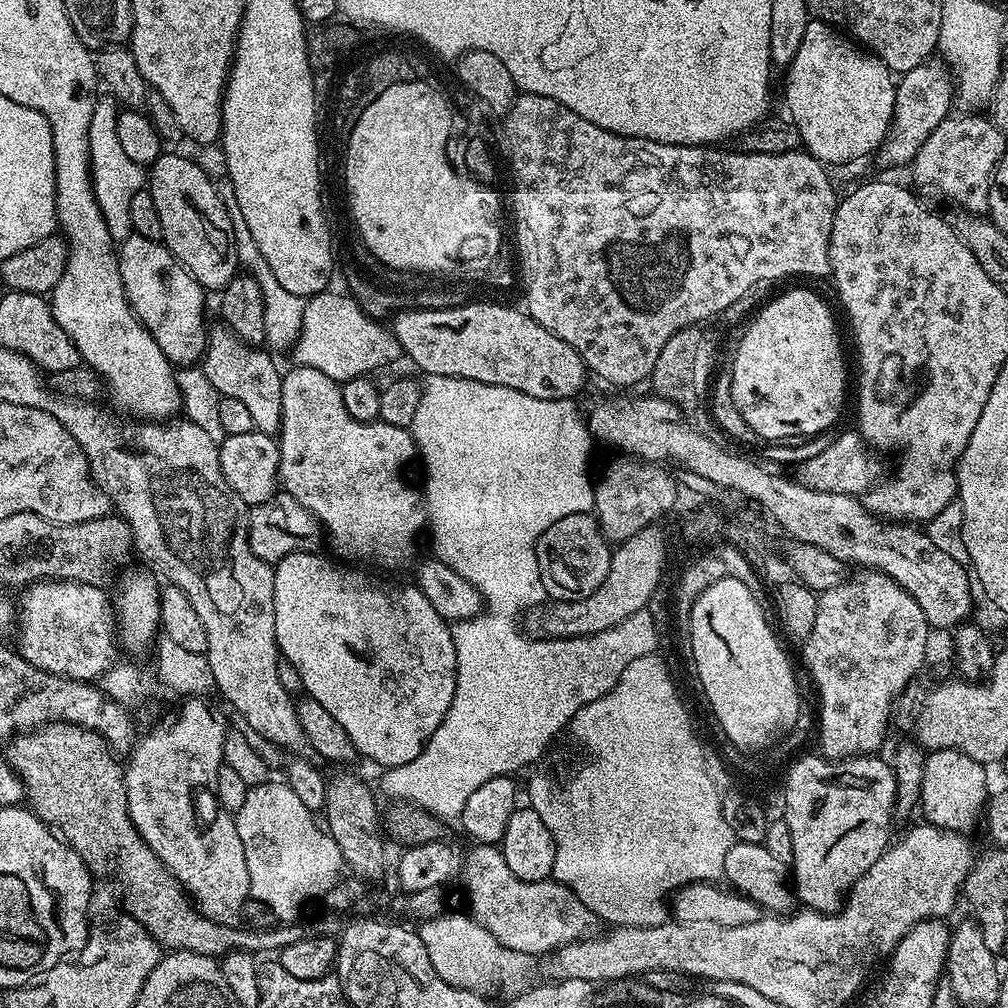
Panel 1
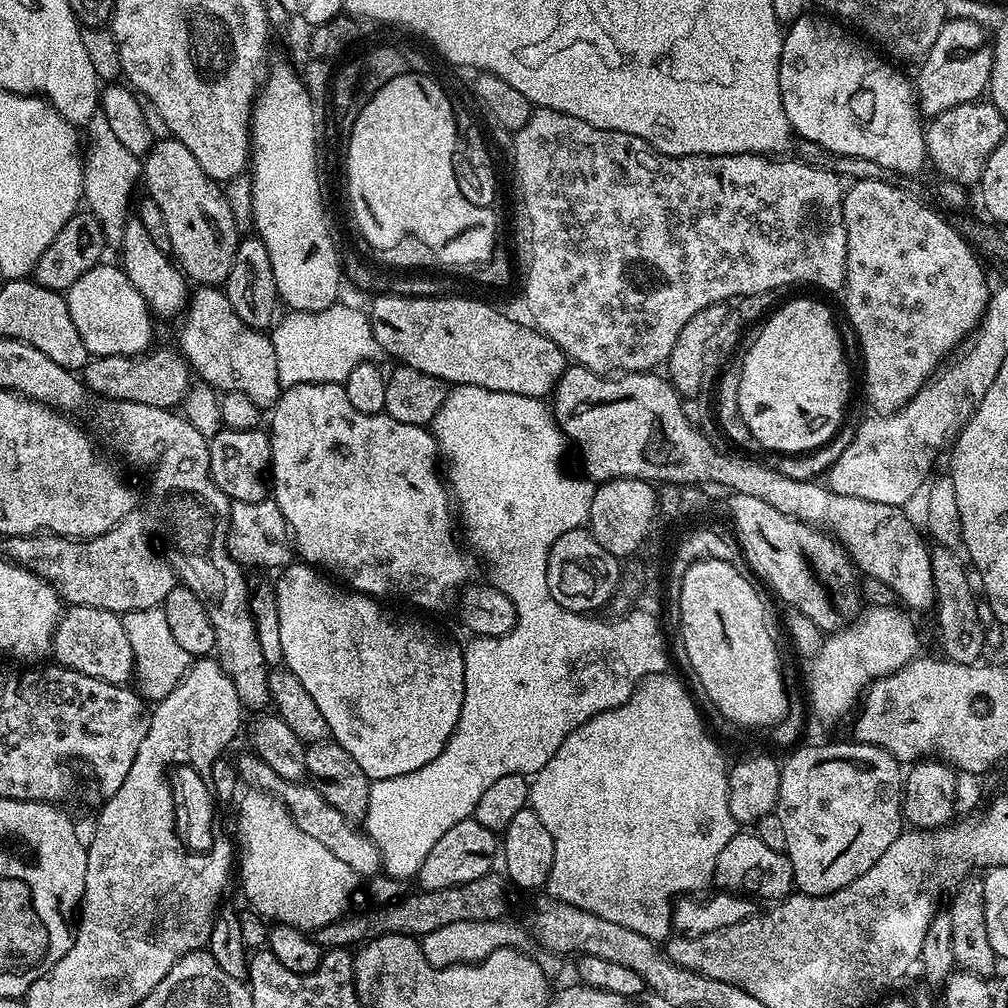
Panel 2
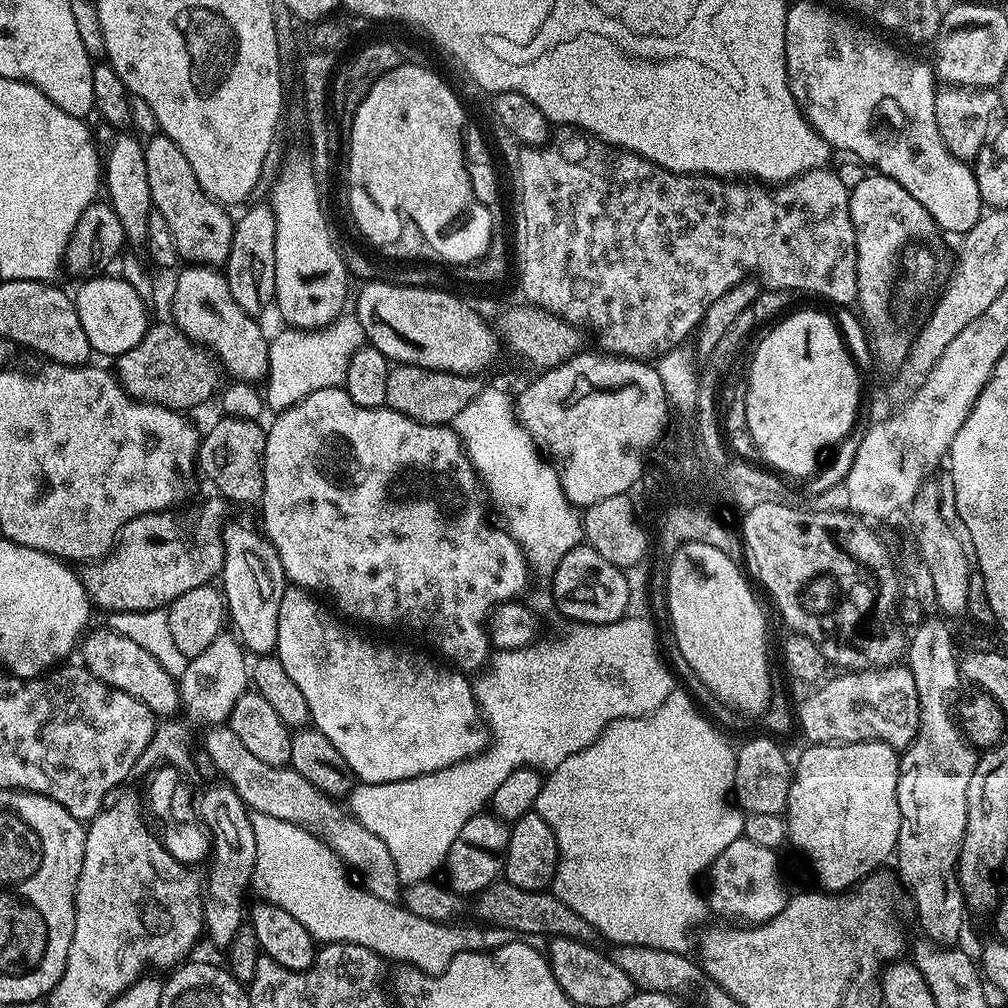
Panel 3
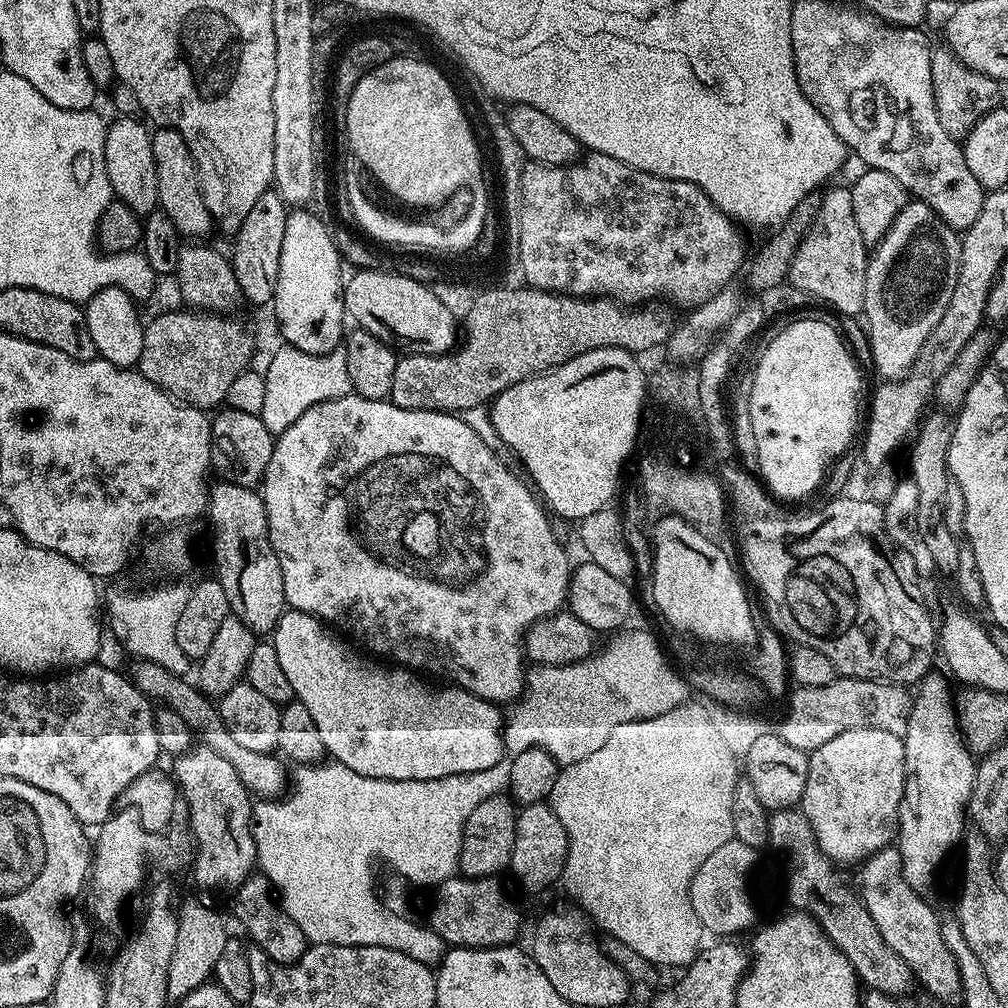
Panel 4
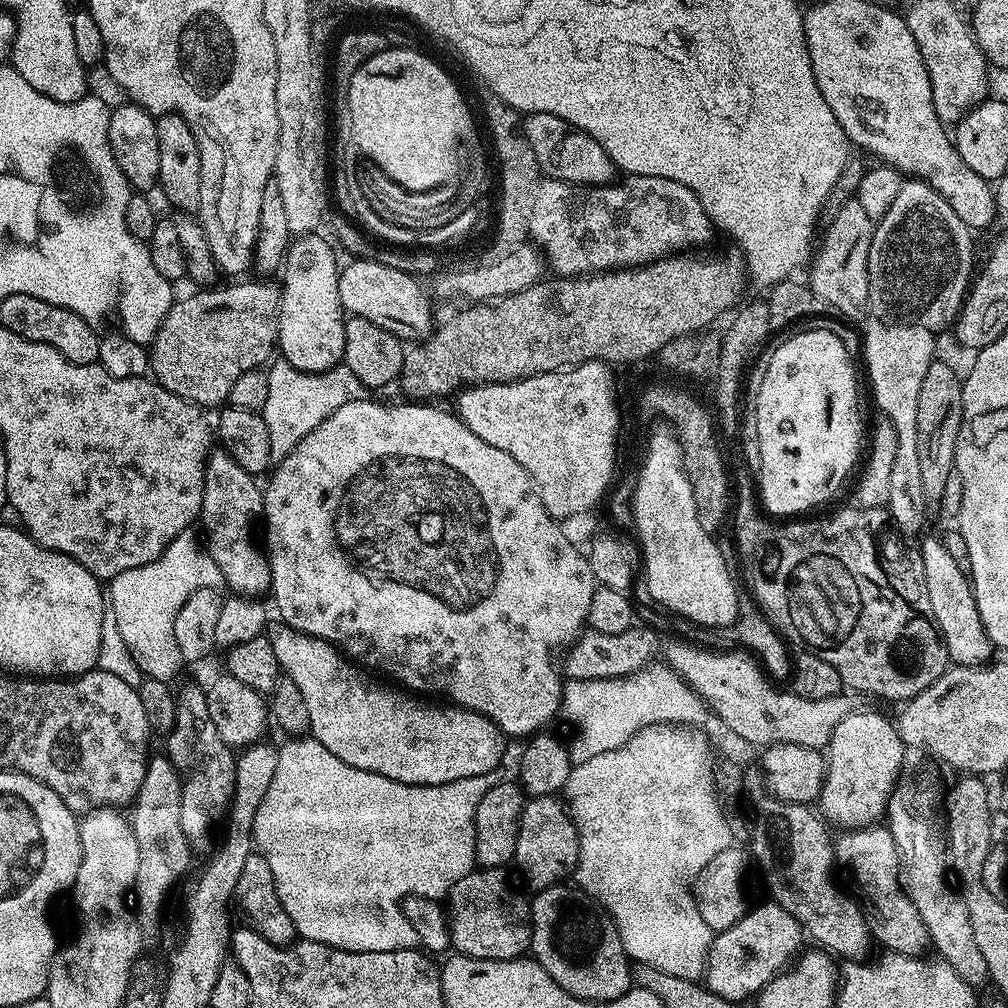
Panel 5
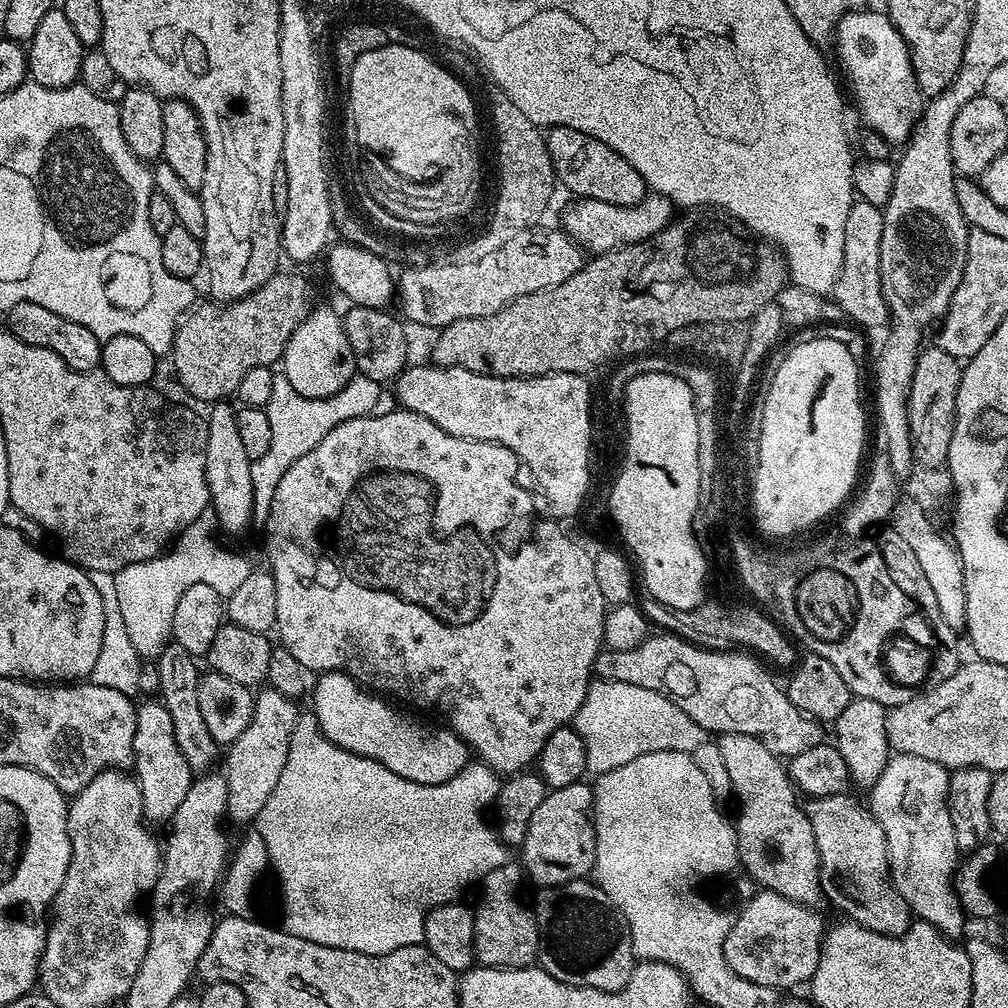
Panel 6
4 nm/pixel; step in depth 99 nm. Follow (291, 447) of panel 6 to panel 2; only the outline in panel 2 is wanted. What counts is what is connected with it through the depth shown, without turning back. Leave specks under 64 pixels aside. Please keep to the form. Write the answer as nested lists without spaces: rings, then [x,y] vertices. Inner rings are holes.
[[[337,302],[326,310],[289,311],[287,315],[280,316],[270,332],[274,354],[278,358],[281,389],[299,384],[343,384],[346,378],[350,378],[350,370],[354,370],[354,366],[381,359],[378,338],[374,338],[368,313],[363,307],[360,309]]]

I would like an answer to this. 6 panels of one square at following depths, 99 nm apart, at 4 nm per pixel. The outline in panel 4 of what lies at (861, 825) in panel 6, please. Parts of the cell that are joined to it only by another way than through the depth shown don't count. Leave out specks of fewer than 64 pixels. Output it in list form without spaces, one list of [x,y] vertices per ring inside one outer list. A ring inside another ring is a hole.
[[[889,846],[878,850],[859,865],[858,871],[860,871],[856,876],[857,882],[860,883],[858,899],[866,906],[870,918],[874,918],[874,926],[878,926],[878,934],[886,938],[886,946],[890,946],[890,950],[894,950],[894,954],[898,954],[898,958],[902,958],[902,962],[910,966],[912,975],[918,984],[921,984],[932,995],[941,996],[944,1000],[952,1000],[955,996],[957,999],[961,995],[958,966],[946,942],[942,942],[941,917],[936,917],[935,910],[924,901],[925,897],[914,891],[909,882],[906,882],[906,878],[903,877],[903,858],[900,857],[899,849],[896,846]]]

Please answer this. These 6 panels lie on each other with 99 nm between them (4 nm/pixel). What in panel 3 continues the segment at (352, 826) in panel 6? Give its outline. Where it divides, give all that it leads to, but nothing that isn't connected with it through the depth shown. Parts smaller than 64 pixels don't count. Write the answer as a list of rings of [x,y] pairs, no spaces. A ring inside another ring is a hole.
[[[459,760],[449,768],[443,768],[430,774],[422,774],[418,778],[386,782],[385,784],[357,783],[350,793],[352,800],[351,815],[370,834],[378,834],[382,842],[386,842],[390,854],[394,854],[394,862],[400,871],[401,881],[426,880],[435,877],[436,871],[445,867],[452,843],[458,838],[462,826],[470,822],[476,813],[476,764],[467,760]],[[252,812],[251,817],[254,826],[254,846],[258,846],[256,869],[252,875],[254,892],[260,895],[257,897],[261,901],[282,906],[286,914],[298,918],[298,922],[302,922],[302,926],[310,930],[317,942],[366,946],[385,961],[400,960],[396,962],[425,972],[427,976],[442,974],[456,955],[473,947],[471,938],[462,929],[456,928],[460,926],[441,926],[423,920],[412,912],[401,910],[396,904],[387,904],[371,896],[353,879],[344,861],[316,833],[308,832],[290,822],[282,822],[278,818],[270,818],[270,814]]]

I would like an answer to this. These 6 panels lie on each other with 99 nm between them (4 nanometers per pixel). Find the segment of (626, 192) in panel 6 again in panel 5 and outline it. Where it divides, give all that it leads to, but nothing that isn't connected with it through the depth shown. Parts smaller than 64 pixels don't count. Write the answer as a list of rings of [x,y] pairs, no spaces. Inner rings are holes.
[[[529,112],[523,117],[522,131],[526,142],[530,142],[530,150],[534,150],[534,158],[538,162],[541,173],[549,180],[561,180],[567,184],[610,184],[617,179],[616,163],[582,130],[570,126],[562,118],[554,114]]]

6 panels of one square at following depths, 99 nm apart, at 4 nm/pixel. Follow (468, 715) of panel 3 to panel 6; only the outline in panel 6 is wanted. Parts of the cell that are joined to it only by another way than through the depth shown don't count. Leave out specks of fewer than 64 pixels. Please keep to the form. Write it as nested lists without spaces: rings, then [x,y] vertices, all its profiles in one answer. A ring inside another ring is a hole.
[[[326,672],[317,680],[310,692],[311,711],[323,736],[340,748],[382,762],[386,770],[419,784],[446,782],[470,763],[467,742],[451,728],[423,728],[414,717],[391,708],[387,699],[365,690],[345,672]]]

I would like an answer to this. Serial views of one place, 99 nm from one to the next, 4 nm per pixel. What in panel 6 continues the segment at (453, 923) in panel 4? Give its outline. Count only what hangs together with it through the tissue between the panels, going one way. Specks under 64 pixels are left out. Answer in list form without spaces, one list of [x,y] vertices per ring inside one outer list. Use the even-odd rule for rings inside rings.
[[[501,862],[498,870],[490,870],[478,885],[480,901],[474,904],[474,954],[475,963],[485,968],[526,968],[537,963],[539,954],[539,927],[533,905],[524,897],[526,873],[519,863]]]

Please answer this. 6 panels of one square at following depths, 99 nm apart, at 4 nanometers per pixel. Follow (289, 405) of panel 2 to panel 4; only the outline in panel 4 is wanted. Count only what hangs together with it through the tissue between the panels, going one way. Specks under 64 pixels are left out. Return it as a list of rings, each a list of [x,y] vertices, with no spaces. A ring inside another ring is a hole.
[[[349,394],[315,404],[306,410],[298,422],[275,437],[270,466],[266,466],[262,481],[269,542],[280,560],[287,607],[294,612],[316,616],[341,633],[349,632],[357,645],[365,644],[369,653],[377,652],[372,653],[377,657],[389,656],[392,662],[409,670],[429,672],[424,673],[429,677],[441,676],[444,679],[441,681],[451,682],[455,687],[464,688],[483,700],[491,700],[497,706],[508,706],[519,701],[526,687],[524,636],[529,626],[565,607],[573,565],[568,564],[568,556],[548,521],[549,513],[537,493],[531,487],[528,489],[500,461],[499,454],[492,452],[492,446],[468,425],[467,419],[459,415],[430,410],[402,410],[402,406],[394,406],[391,399],[371,400]]]

